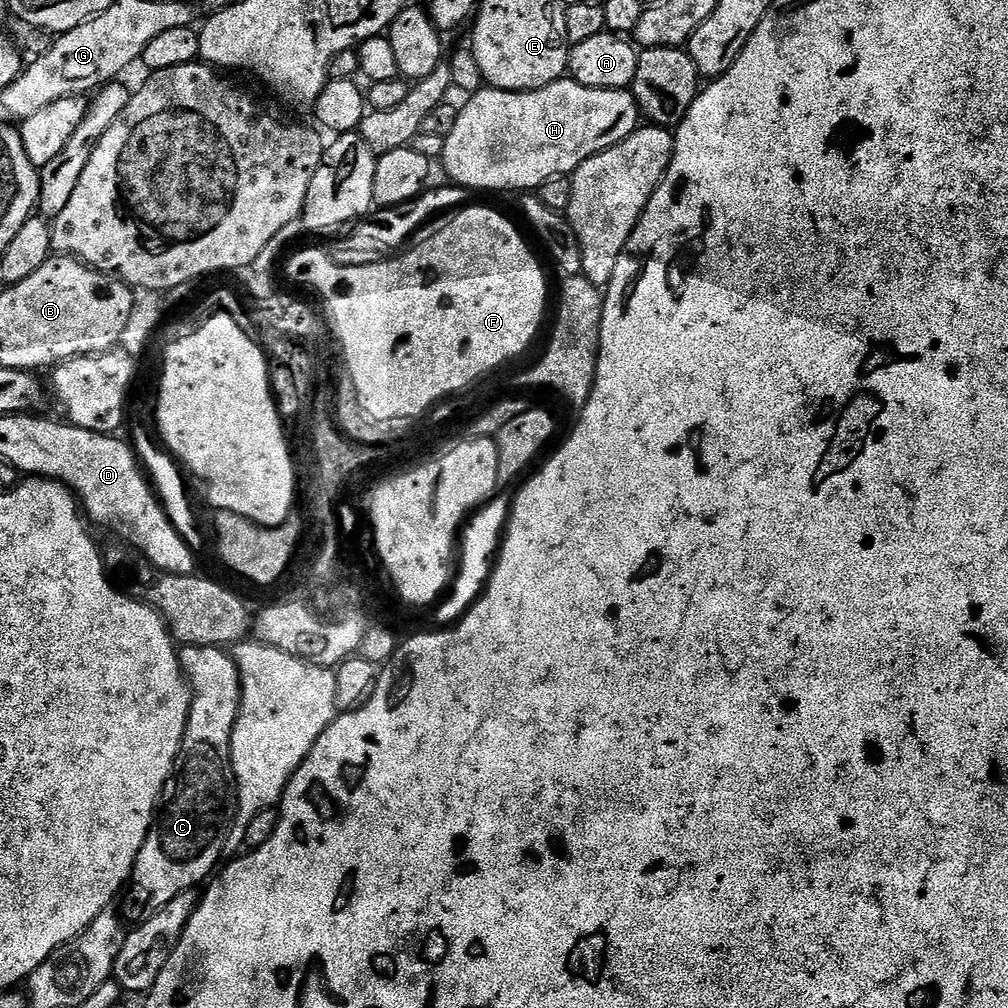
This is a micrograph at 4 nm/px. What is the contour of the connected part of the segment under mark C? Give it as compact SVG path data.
M185 644L179 649L178 655L180 657L180 668L184 671L184 679L187 680L188 687L192 693L192 705L190 706L190 714L188 715L188 725L182 738L182 746L176 756L176 766L172 770L172 777L166 782L164 793L161 794L160 803L156 809L156 819L153 820L152 829L148 831L146 842L138 854L136 865L132 867L132 879L130 881L130 892L132 888L132 896L125 895L123 897L123 900L125 899L124 912L122 911L123 919L128 922L133 920L131 923L136 926L150 919L158 910L162 910L162 906L166 906L166 902L170 902L173 898L178 898L178 894L193 891L197 886L203 885L217 871L218 865L221 863L220 855L225 855L226 852L228 830L232 827L234 819L233 813L230 811L236 795L236 775L232 769L232 731L236 725L236 720L240 716L240 671L238 670L236 661L232 659L231 655L223 647L215 644L211 644L210 646Z

